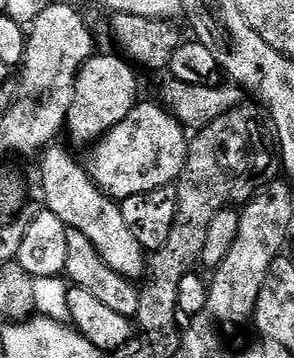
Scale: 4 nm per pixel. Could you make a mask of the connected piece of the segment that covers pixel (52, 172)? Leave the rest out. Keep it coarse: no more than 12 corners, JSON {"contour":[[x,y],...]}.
{"contour":[[66,149],[38,160],[44,208],[133,282],[148,256]]}

